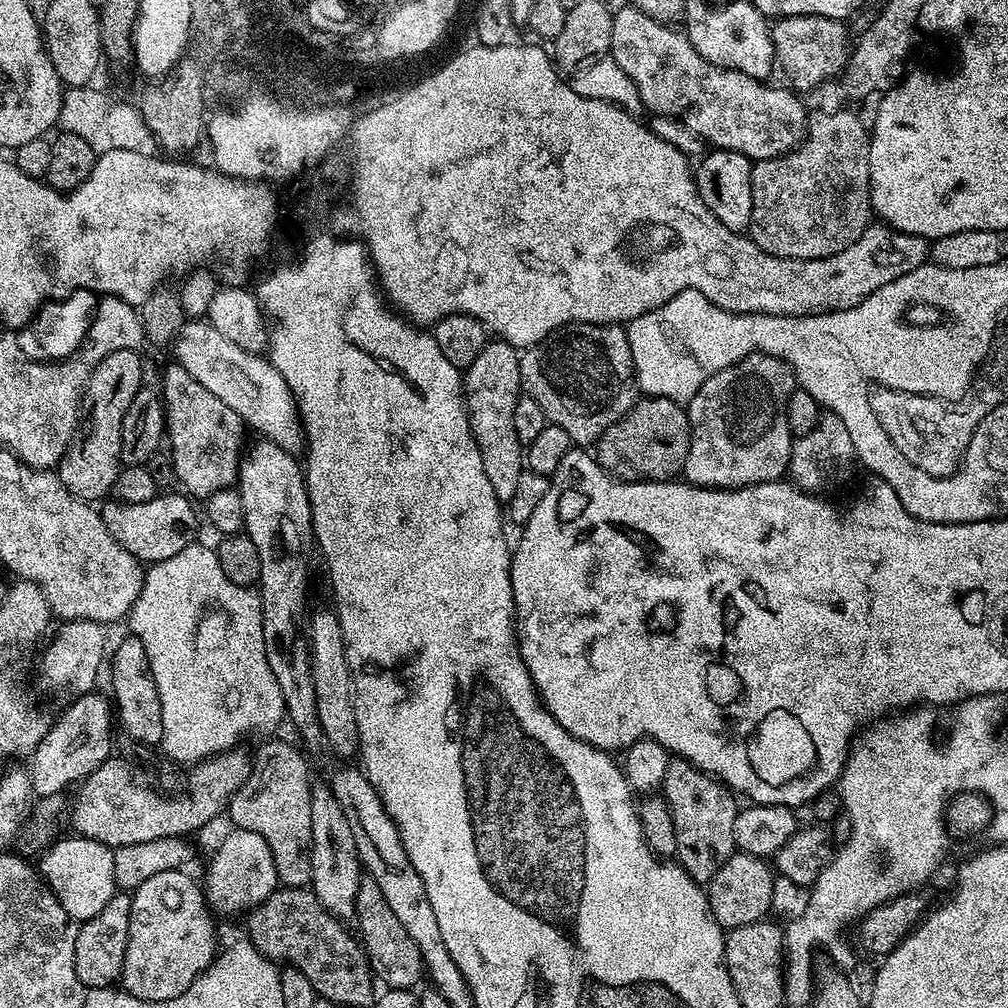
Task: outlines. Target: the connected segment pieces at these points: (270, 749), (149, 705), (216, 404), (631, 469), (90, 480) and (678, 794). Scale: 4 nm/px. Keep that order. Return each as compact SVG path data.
M268 740L252 756L252 773L232 795L226 816L242 830L257 832L266 838L274 858L276 879L286 888L303 888L312 883L312 835L310 802L313 781L308 781L308 764L292 744Z
M131 634L116 648L116 653L111 653L110 668L112 664L112 692L114 701L114 716L124 727L124 732L132 740L140 744L159 745L162 738L162 702L158 698L158 686L152 677L150 662L146 658L146 646L138 637Z
M169 364L162 387L166 448L171 455L179 487L184 487L181 489L189 497L206 498L237 483L242 453L246 448L246 425L238 414L234 414L234 410L230 410L230 406L226 406L226 402L214 398L210 390L194 382L180 364Z
M644 396L637 399L630 411L614 426L610 426L596 439L594 455L609 476L617 480L627 480L629 484L641 482L672 482L684 471L686 454L690 454L690 422L687 411L670 398Z
M134 348L106 354L106 358L98 362L94 374L90 374L84 388L84 397L80 399L80 418L58 465L58 475L66 490L80 500L103 501L103 496L112 492L118 478L122 467L122 418L126 418L126 409L130 402L134 402L134 394L138 394L145 383L140 354Z
M679 758L669 759L662 795L668 803L670 818L674 818L675 859L691 880L701 886L707 885L722 862L726 862L737 851L734 842L737 797L732 789L724 787L719 780Z

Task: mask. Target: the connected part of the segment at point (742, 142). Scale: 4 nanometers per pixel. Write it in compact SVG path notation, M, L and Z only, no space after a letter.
M633 6L617 7L612 18L610 57L637 88L643 107L649 113L680 120L687 128L694 130L694 134L698 134L705 145L716 150L737 152L753 162L781 156L803 140L806 133L806 109L799 95L793 94L787 87L771 88L771 83L706 62L706 58L702 58L702 54L690 46L687 35L680 30L675 32L674 28L648 17Z

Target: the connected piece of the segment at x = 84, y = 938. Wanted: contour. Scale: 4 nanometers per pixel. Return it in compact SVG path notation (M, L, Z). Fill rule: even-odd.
M117 891L116 895L94 914L94 918L83 921L76 929L74 938L74 970L78 970L78 978L84 984L85 989L89 988L110 988L119 981L122 974L122 966L126 956L126 942L130 930L130 906L132 905L131 895L127 891Z

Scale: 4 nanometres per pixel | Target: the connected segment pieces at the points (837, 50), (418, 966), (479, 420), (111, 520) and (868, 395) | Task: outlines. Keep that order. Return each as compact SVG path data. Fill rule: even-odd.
M781 16L773 24L776 25L771 25L770 31L776 64L797 93L805 94L843 71L850 55L850 40L848 44L843 21L825 16Z
M367 874L361 875L358 886L355 924L357 928L355 931L368 958L368 965L372 968L373 977L381 985L384 983L385 989L415 989L420 976L422 980L425 975L424 960L420 957L418 946L414 946L414 938L406 934L402 922L398 922L398 917L394 915L394 910L390 910L390 906L386 903L386 894L378 890L378 882L374 882L374 878L370 878Z
M492 338L482 346L478 358L470 362L462 376L464 402L468 406L468 421L472 427L474 442L478 442L478 454L482 454L486 478L502 502L514 498L518 478L526 468L525 453L518 434L514 434L514 406L516 397L522 392L520 357L521 353L505 340Z
M157 494L150 502L137 504L122 504L119 502L105 503L102 508L106 530L130 554L134 554L141 562L155 562L174 558L178 550L193 543L196 536L196 512L192 509L193 501L187 495L168 496L172 494Z
M876 382L865 384L864 389L867 410L878 418L880 428L889 436L890 442L898 446L898 454L903 454L910 466L918 466L918 470L926 470L930 478L939 480L956 475L959 466L955 455L960 455L965 446L967 433L960 428L955 440L948 436L952 432L949 422L960 418L959 412L952 408L949 401L937 398L935 393L928 391L914 394L914 390L897 390L894 386L882 386Z

